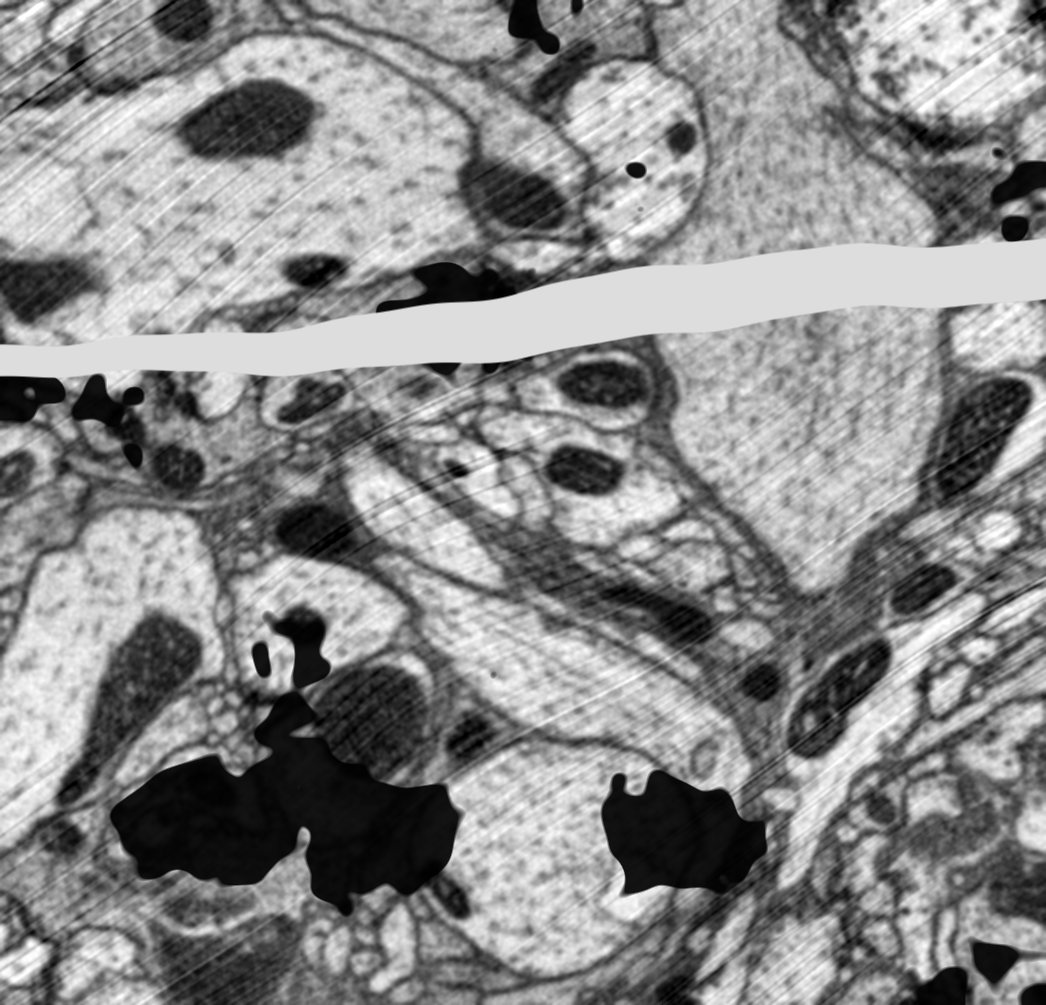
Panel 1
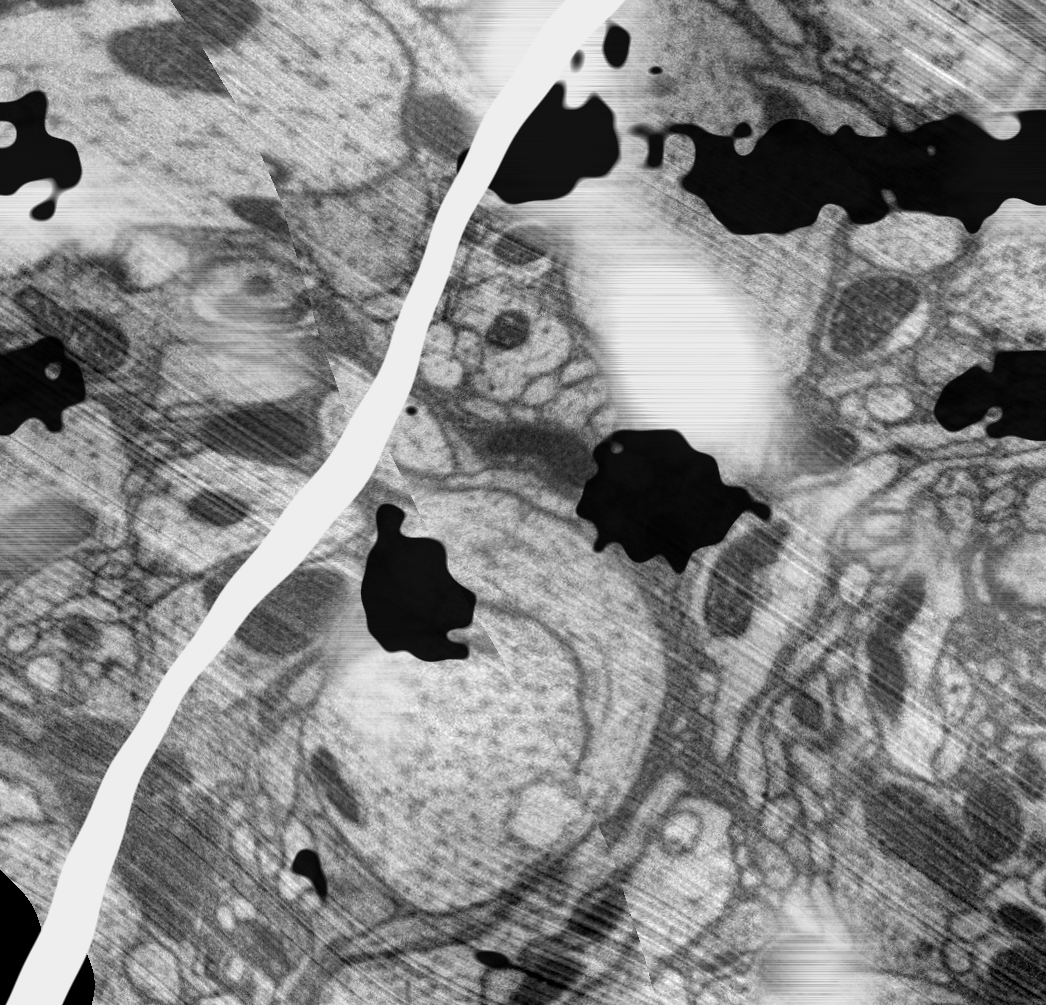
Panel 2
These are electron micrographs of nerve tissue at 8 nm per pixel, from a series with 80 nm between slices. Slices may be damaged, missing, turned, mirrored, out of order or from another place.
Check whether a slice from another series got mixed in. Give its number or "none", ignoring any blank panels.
none

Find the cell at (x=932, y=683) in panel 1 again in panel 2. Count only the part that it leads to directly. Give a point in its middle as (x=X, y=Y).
(x=854, y=579)

